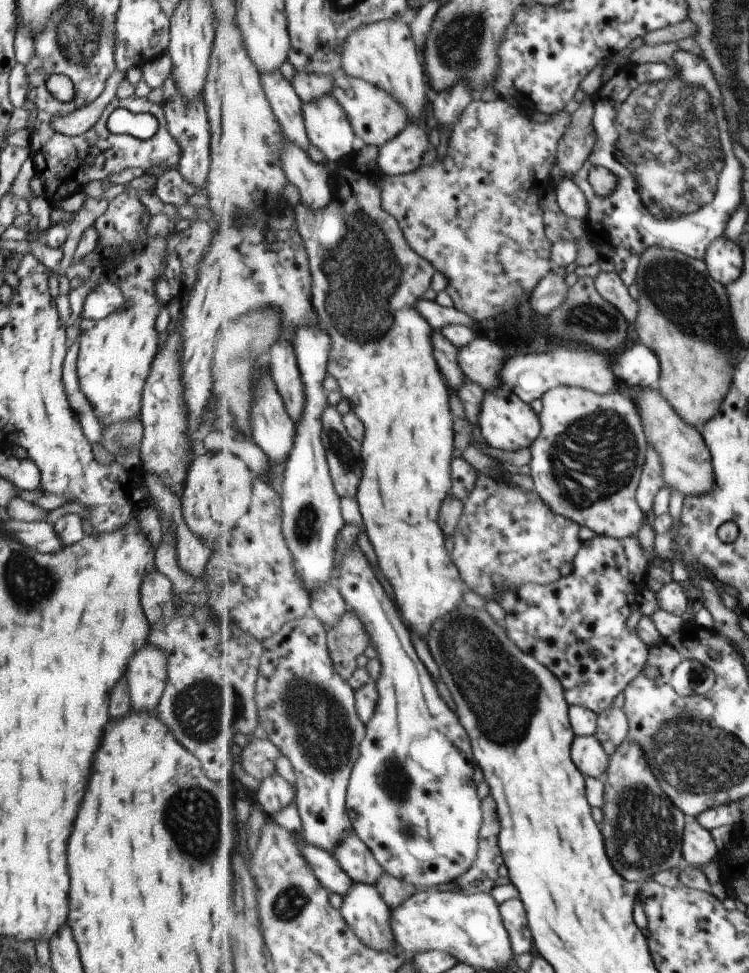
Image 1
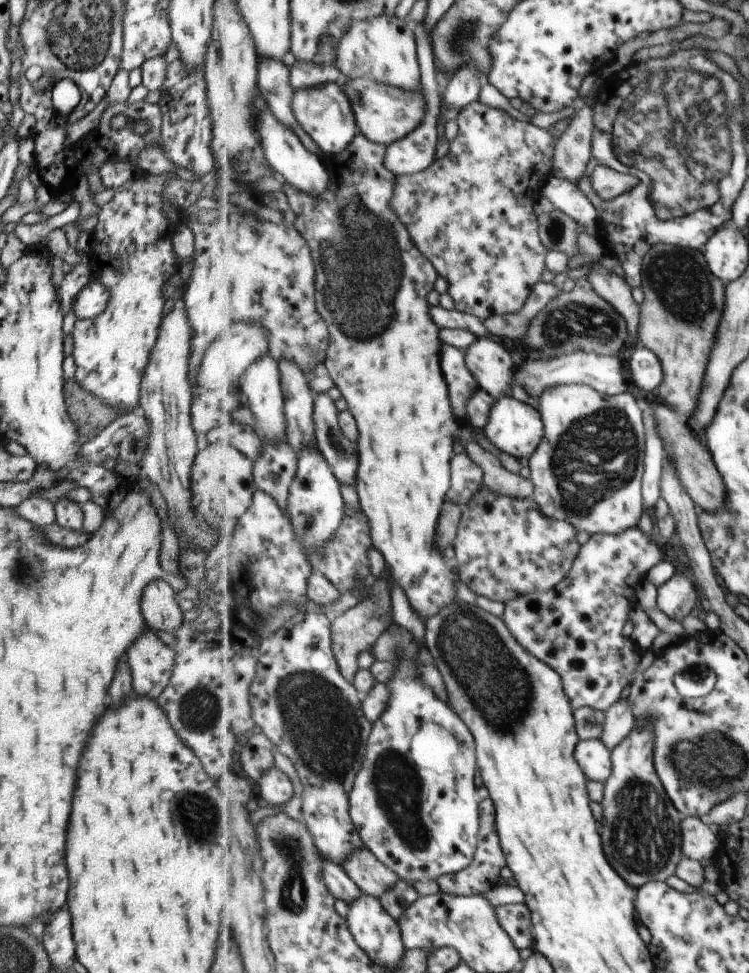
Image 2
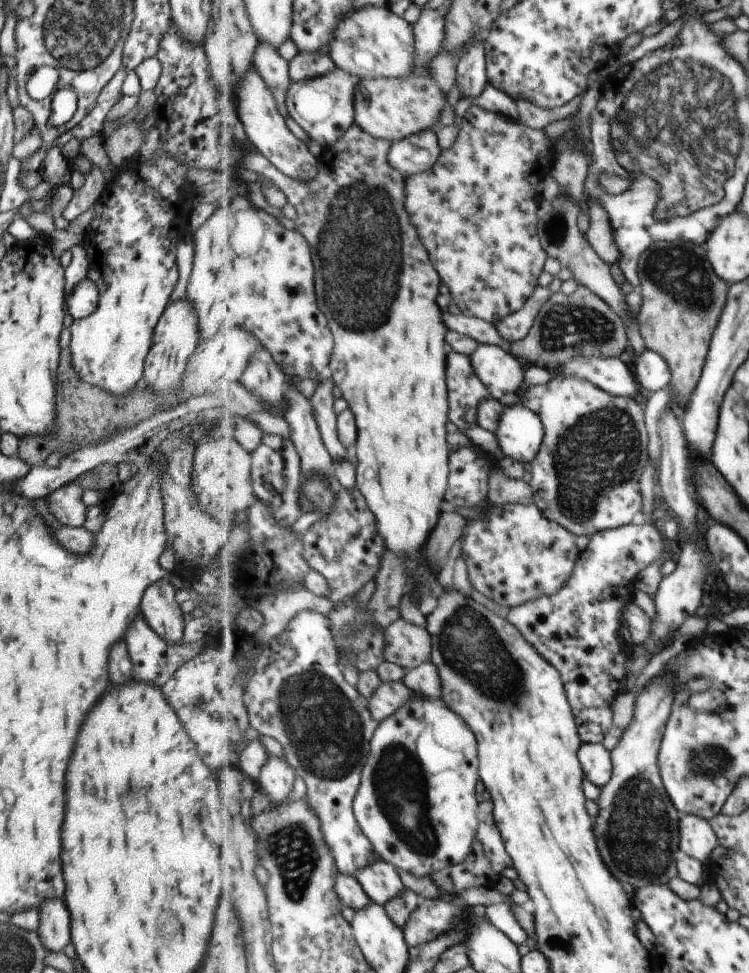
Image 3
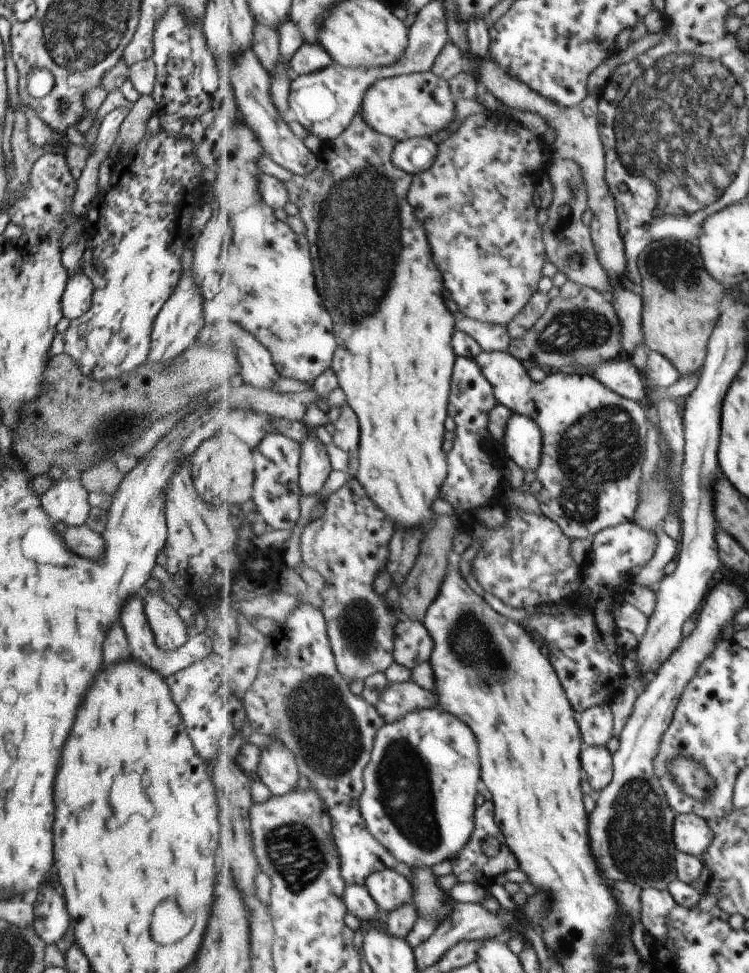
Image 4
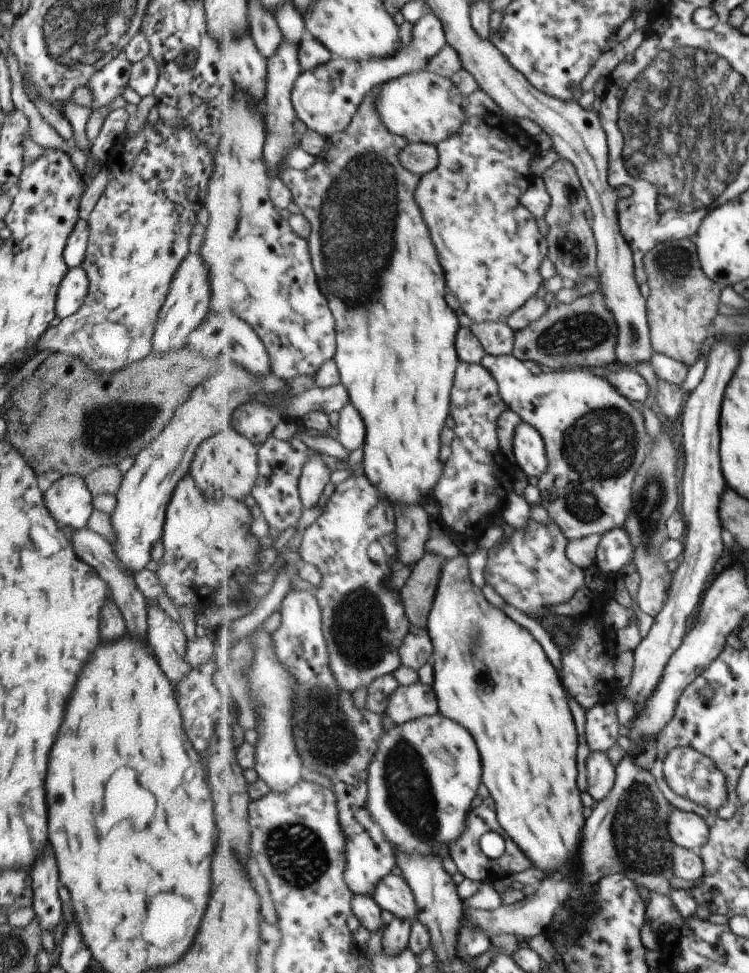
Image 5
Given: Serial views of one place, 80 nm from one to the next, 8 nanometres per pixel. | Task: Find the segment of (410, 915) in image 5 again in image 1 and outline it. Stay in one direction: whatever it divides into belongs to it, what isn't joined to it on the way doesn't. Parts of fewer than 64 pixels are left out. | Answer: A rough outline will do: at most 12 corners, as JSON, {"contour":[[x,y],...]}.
{"contour":[[357,834],[335,857],[355,883],[375,885],[384,866]]}

